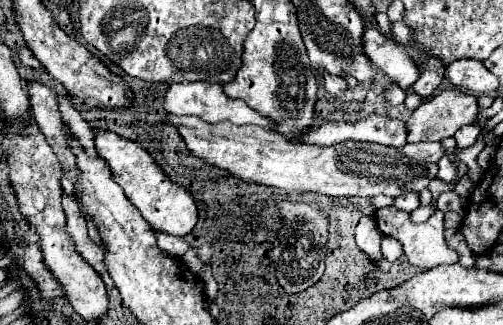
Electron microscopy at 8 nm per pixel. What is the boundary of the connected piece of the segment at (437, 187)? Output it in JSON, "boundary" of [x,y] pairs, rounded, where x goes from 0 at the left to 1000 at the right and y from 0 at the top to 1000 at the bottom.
{"boundary":[[[869,548],[857,551],[851,582],[859,594],[859,625],[867,637],[867,615],[873,606],[873,600],[881,591],[901,585],[905,572],[911,566],[911,560],[895,557],[895,560],[883,560],[879,554],[873,554]]]}

